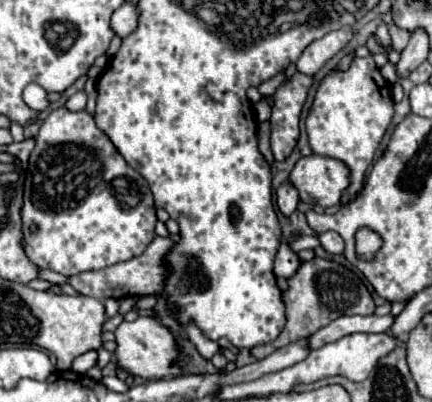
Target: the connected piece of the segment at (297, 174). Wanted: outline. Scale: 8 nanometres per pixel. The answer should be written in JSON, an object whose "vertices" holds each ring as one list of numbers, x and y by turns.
{"vertices":[[309,155,295,163,289,181,299,191,301,201,331,207,339,203,341,193,349,185,349,169,337,159]]}

